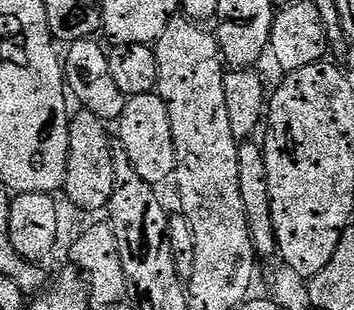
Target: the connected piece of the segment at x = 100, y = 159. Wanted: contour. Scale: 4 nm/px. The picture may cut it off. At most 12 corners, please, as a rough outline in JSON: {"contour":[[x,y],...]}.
{"contour":[[69,115],[62,189],[108,207],[118,175],[103,117]]}

